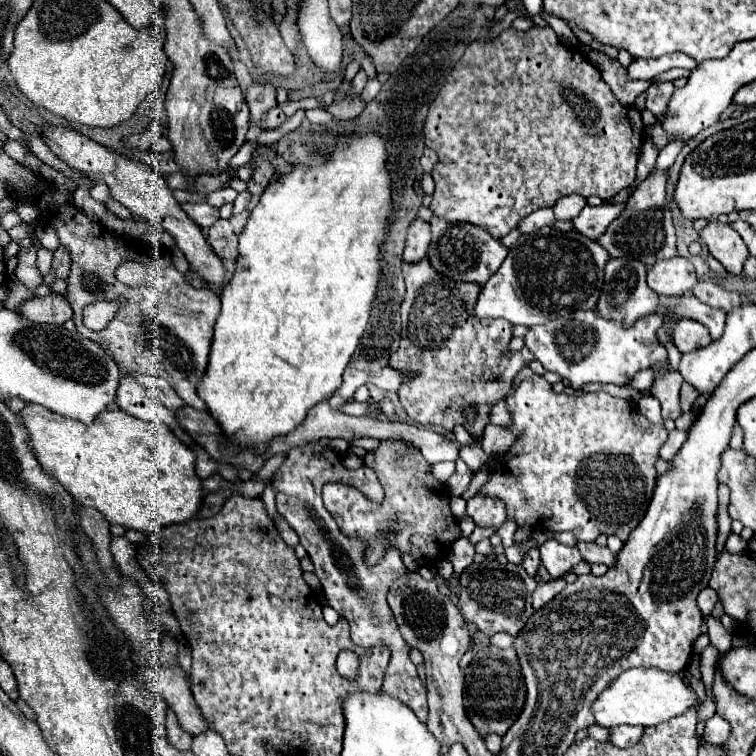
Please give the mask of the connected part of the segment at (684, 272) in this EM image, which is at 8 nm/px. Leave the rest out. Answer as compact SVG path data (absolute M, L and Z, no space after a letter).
M686 258L656 260L648 270L648 286L660 296L680 296L690 294L696 284L696 270Z

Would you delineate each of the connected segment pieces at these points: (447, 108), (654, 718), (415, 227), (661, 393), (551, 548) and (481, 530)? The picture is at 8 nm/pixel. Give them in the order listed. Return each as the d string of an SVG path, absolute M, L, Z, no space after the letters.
M534 26L528 32L508 28L502 34L498 34L496 38L484 36L480 40L474 40L466 48L464 56L456 62L454 70L448 74L448 78L446 78L440 94L436 96L436 100L430 104L426 126L424 126L424 136L426 136L426 146L432 148L440 158L438 166L432 172L432 178L436 182L436 190L432 194L430 208L434 210L434 214L440 216L440 218L448 218L450 222L470 222L470 224L476 224L476 226L484 226L484 230L488 230L494 238L502 238L512 228L516 228L534 210L554 208L556 200L560 200L562 196L580 194L584 198L600 196L602 200L610 200L620 190L628 188L636 178L636 162L638 162L638 154L640 154L644 138L646 138L646 130L644 130L644 124L642 124L640 110L636 106L620 104L618 98L614 96L614 92L610 90L610 86L602 80L598 68L592 66L592 62L588 62L582 52L578 52L578 50L566 46L564 42L560 42L552 28Z
M634 668L620 674L620 678L616 678L616 682L612 682L612 686L604 690L604 694L600 694L592 710L596 724L612 728L620 724L654 726L664 720L676 718L694 706L698 706L698 694L688 682L684 682L680 674L664 672L658 668Z
M416 218L408 230L406 238L403 260L406 262L420 262L420 258L426 256L430 246L430 224Z
M668 372L662 378L658 378L650 392L652 396L656 396L662 404L662 416L664 420L676 420L680 416L680 402L678 402L678 388L682 386L682 378L680 372Z
M554 538L546 540L540 546L540 558L542 558L542 564L546 566L546 570L554 578L560 578L564 572L570 572L578 562L582 562L578 548L566 546Z
M476 526L474 532L472 532L472 536L470 536L470 540L472 540L474 544L478 544L482 538L490 538L496 530L498 530L498 528L494 528L494 526Z

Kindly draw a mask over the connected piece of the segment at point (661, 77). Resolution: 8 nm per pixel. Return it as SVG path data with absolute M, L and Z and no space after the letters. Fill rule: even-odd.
M673 68L654 77L652 80L650 80L650 84L660 84L662 82L674 81L675 79L680 77L688 78L689 76L690 71L683 68Z

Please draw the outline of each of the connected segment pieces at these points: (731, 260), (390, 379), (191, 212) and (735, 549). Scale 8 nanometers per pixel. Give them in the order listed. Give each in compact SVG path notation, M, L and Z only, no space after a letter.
M712 220L706 228L700 232L702 240L708 246L708 252L730 272L740 274L744 260L748 256L748 248L740 234L730 226L722 224L720 220Z
M390 366L382 368L382 370L376 372L376 374L370 374L370 382L372 382L374 386L378 386L378 388L382 388L382 390L390 390L390 392L396 392L396 390L400 388L400 384L406 382L406 378L408 378L406 374L394 370L394 368L390 368Z
M182 204L182 210L200 226L200 228L210 228L220 216L218 210L212 208L210 204Z
M732 533L726 540L725 550L733 554L745 553L748 550L748 542L740 535Z

